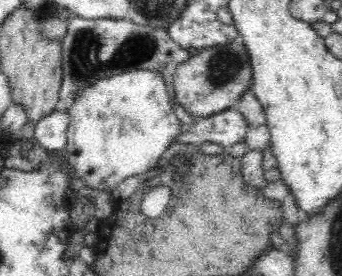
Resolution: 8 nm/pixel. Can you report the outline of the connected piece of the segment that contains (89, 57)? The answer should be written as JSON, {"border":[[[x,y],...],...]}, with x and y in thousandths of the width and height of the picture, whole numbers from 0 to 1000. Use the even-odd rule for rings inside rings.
{"border":[[[208,58],[181,134],[178,322],[170,388],[196,406],[243,322],[281,308],[292,286],[404,254],[462,254],[488,232],[503,246],[550,221],[553,185],[506,149],[485,105],[395,91],[368,69],[243,69]]]}

